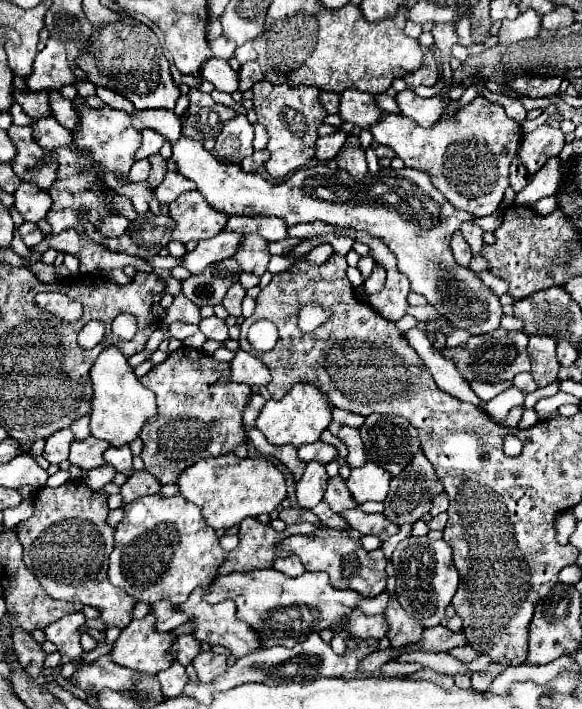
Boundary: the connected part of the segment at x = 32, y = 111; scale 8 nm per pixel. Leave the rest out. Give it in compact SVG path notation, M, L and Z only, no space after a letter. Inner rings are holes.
M14 89L12 93L14 101L24 109L24 113L32 119L38 119L38 117L46 117L50 115L50 107L48 107L48 93L42 91L42 93L34 93L30 89Z

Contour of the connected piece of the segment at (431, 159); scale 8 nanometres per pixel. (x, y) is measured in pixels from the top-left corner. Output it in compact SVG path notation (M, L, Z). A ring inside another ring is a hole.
M476 97L460 107L450 119L440 119L434 127L420 127L404 115L386 113L368 129L376 143L394 149L406 167L424 171L432 177L432 185L452 201L456 209L464 209L476 217L492 215L508 187L508 167L516 157L522 129L504 109L486 97Z

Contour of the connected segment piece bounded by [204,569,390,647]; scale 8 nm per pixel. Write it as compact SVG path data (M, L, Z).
M260 569L250 573L230 573L216 579L210 585L210 591L204 596L209 603L232 599L238 607L236 617L256 629L262 639L262 647L294 647L302 643L310 633L320 633L330 629L336 621L342 621L354 609L360 609L366 615L382 615L386 611L390 593L378 597L362 597L350 589L334 589L328 583L326 573L304 573L300 577L288 577L276 569Z

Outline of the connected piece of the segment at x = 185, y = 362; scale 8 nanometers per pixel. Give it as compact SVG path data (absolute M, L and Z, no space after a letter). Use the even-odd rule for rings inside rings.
M180 347L166 361L154 365L140 383L156 393L158 415L146 421L140 439L144 441L144 469L152 473L160 485L176 483L178 475L206 457L234 453L246 457L246 435L242 425L242 409L248 401L250 387L238 383L214 385L218 377L228 373L228 363L212 361L204 351Z

